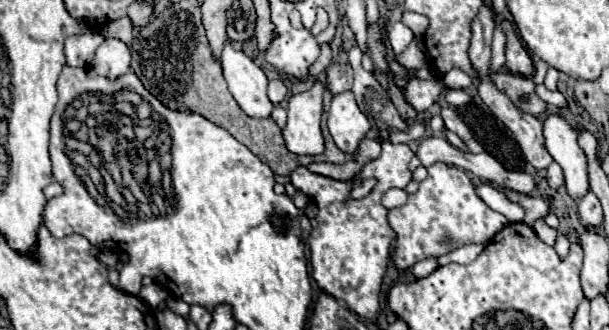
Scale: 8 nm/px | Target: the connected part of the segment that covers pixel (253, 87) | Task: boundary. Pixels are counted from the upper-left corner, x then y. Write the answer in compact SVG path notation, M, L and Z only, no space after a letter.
M230 42L224 46L224 52L222 52L222 70L224 70L224 78L228 82L228 90L232 92L234 100L238 102L238 106L248 116L252 116L252 118L268 118L272 114L274 104L266 96L266 86L268 86L266 74L242 50L240 52L234 50Z

